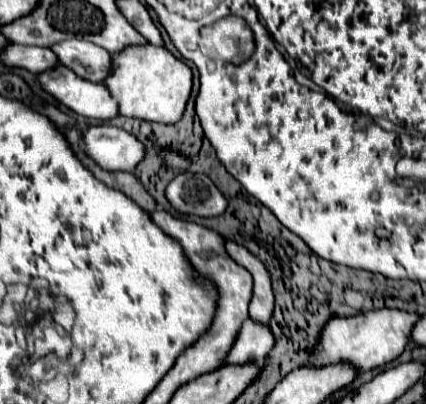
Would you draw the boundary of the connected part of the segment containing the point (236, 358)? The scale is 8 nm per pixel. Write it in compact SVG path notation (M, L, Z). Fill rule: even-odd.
M245 320L239 338L233 344L225 364L245 364L259 362L275 346L275 336L271 336L269 324L255 324L255 320Z

